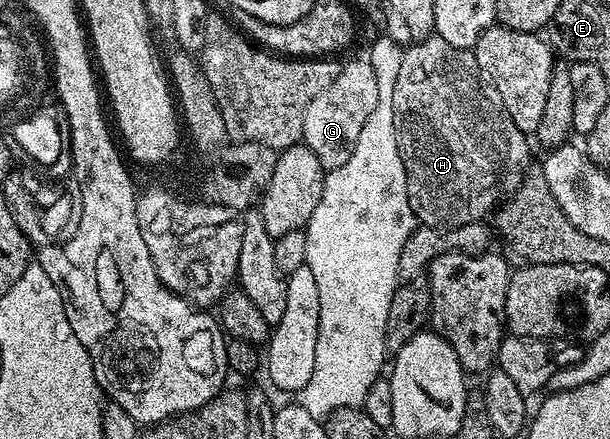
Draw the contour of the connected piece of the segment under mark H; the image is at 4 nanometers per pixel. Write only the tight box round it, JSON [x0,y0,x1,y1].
[394,36,530,230]

